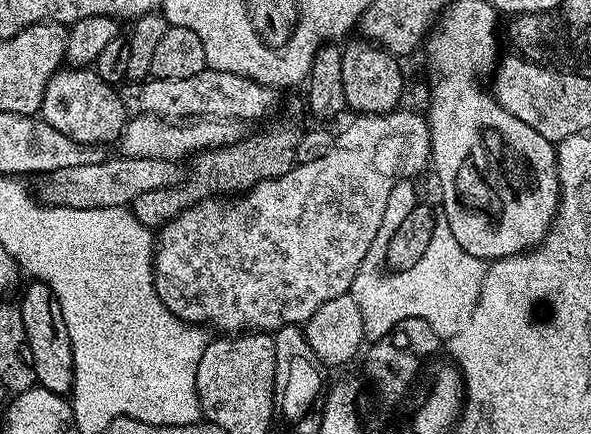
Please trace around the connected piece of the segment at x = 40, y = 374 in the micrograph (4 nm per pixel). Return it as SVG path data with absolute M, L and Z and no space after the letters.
M35 279L27 282L24 289L24 298L18 301L22 323L26 323L26 339L30 343L30 352L34 355L34 371L36 380L44 389L49 389L61 395L72 392L72 344L70 343L70 331L66 331L66 319L62 319L62 307L58 307L58 299L54 291L44 281Z

